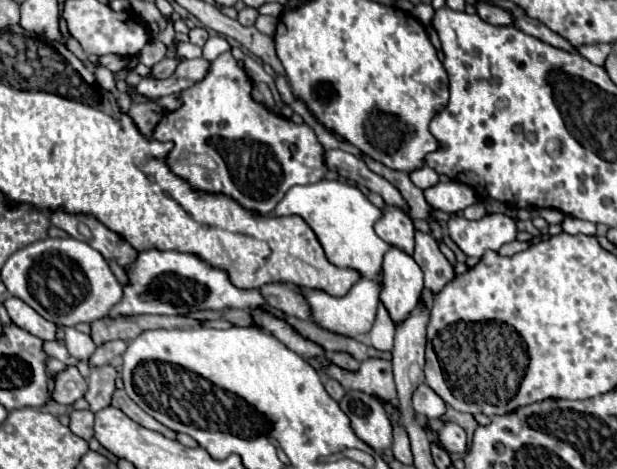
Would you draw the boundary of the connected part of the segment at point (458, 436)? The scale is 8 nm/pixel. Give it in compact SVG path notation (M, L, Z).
M447 421L443 429L439 431L439 443L449 453L463 453L467 447L467 437L465 437L465 431L457 423Z

